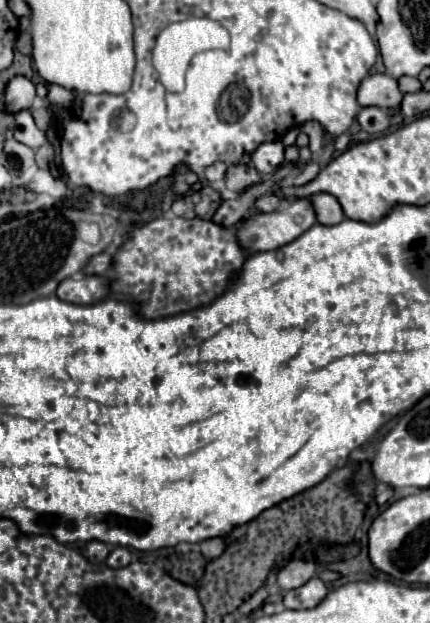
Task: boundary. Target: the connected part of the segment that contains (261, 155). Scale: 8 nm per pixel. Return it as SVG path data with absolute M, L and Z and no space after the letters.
M281 141L263 143L263 145L259 145L257 151L251 155L251 161L253 161L255 169L257 169L261 175L271 175L271 173L275 173L275 171L285 163L283 151L285 151L285 145L283 145Z

